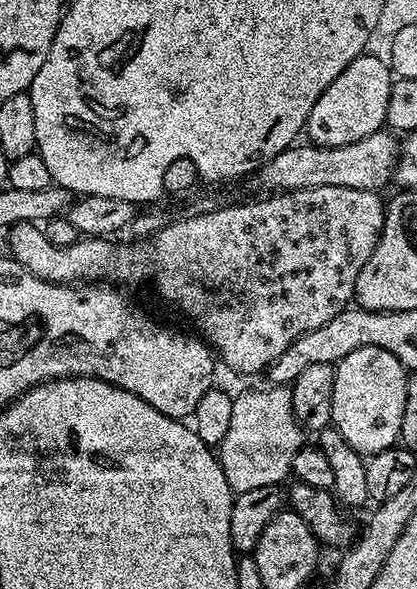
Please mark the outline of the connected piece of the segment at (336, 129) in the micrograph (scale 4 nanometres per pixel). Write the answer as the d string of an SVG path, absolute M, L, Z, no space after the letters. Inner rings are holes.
M365 53L351 60L351 64L331 80L319 100L315 100L315 108L311 108L309 119L305 121L304 133L309 134L308 141L314 146L355 144L355 140L363 140L363 136L371 136L371 132L382 129L394 81L395 75L387 63Z

